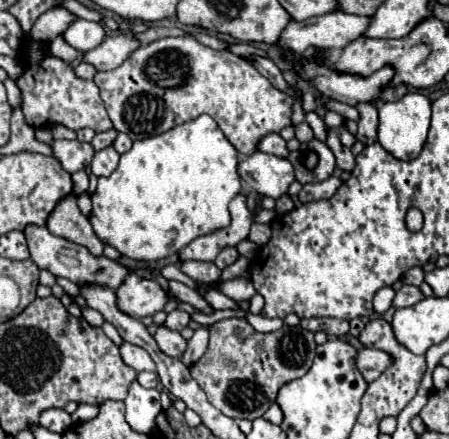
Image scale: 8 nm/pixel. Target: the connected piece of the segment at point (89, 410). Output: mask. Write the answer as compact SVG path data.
M78 405L78 409L72 413L72 421L84 423L84 421L90 421L92 417L96 417L96 413L98 413L98 405Z

